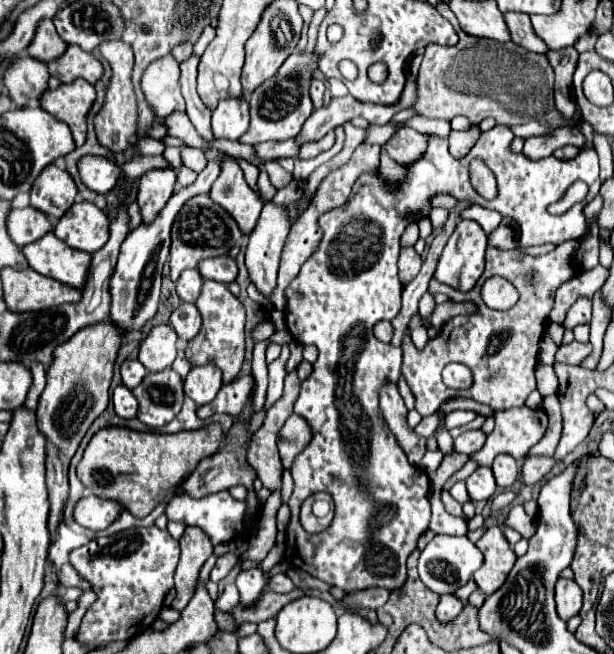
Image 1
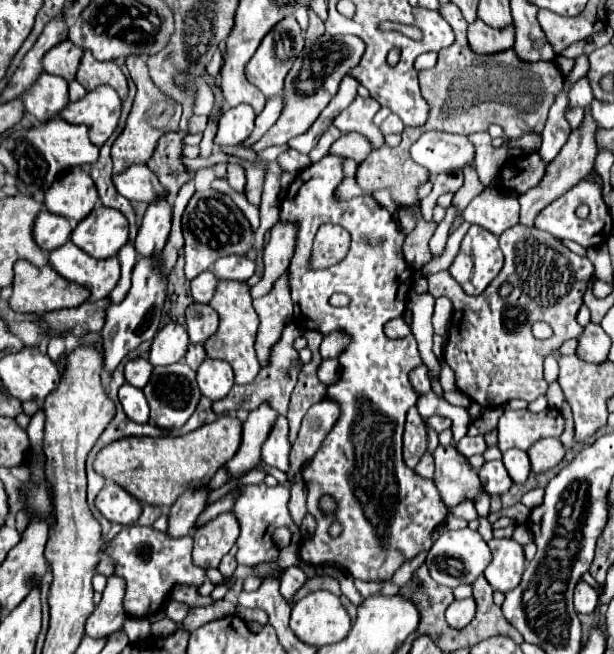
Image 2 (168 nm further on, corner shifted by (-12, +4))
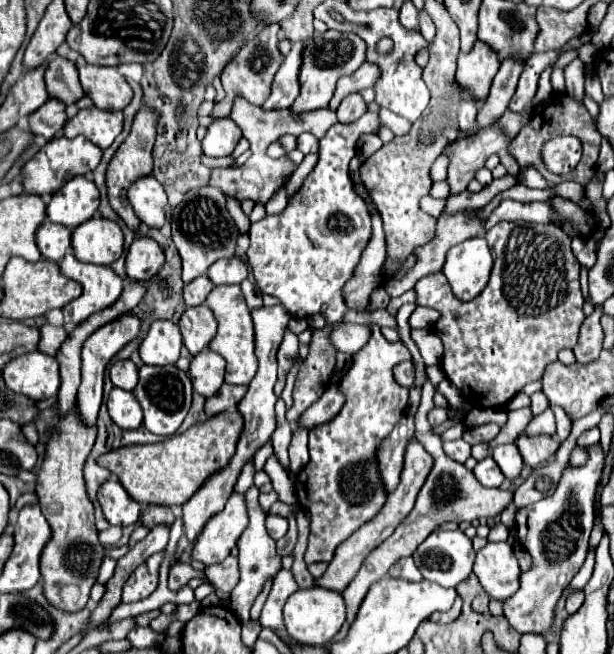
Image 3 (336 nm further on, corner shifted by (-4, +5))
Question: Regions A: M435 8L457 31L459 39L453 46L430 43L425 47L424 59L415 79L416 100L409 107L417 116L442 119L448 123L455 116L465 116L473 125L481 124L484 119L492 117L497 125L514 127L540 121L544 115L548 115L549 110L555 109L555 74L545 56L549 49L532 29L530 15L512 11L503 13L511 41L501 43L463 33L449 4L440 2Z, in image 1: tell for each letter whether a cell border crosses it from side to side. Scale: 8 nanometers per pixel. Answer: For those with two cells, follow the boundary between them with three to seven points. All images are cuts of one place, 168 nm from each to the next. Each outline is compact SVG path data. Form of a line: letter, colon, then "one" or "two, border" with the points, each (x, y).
A: two, border (511, 41), (529, 51), (545, 54)

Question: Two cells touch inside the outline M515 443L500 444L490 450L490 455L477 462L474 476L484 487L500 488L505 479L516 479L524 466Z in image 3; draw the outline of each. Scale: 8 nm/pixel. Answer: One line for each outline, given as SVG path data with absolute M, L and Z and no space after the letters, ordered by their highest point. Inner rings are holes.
M515 443L500 444L490 450L490 455L496 461L505 479L516 479L524 466L523 459Z
M491 455L477 462L473 472L476 480L484 487L500 488L500 484L505 480L505 475L500 471L500 467Z

